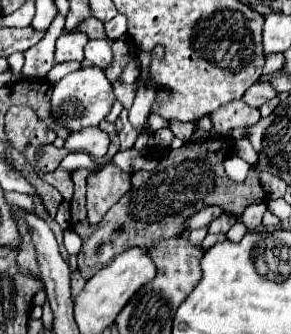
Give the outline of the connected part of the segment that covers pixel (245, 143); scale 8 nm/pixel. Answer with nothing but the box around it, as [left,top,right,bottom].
[235,138,258,165]

